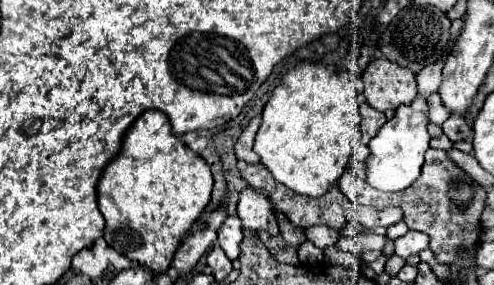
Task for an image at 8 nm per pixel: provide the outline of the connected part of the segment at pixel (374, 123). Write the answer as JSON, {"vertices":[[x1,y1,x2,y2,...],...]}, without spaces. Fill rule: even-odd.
{"vertices":[[366,102,360,104,360,114,362,114,362,144,368,144,380,130,380,126,386,122,386,116]]}

